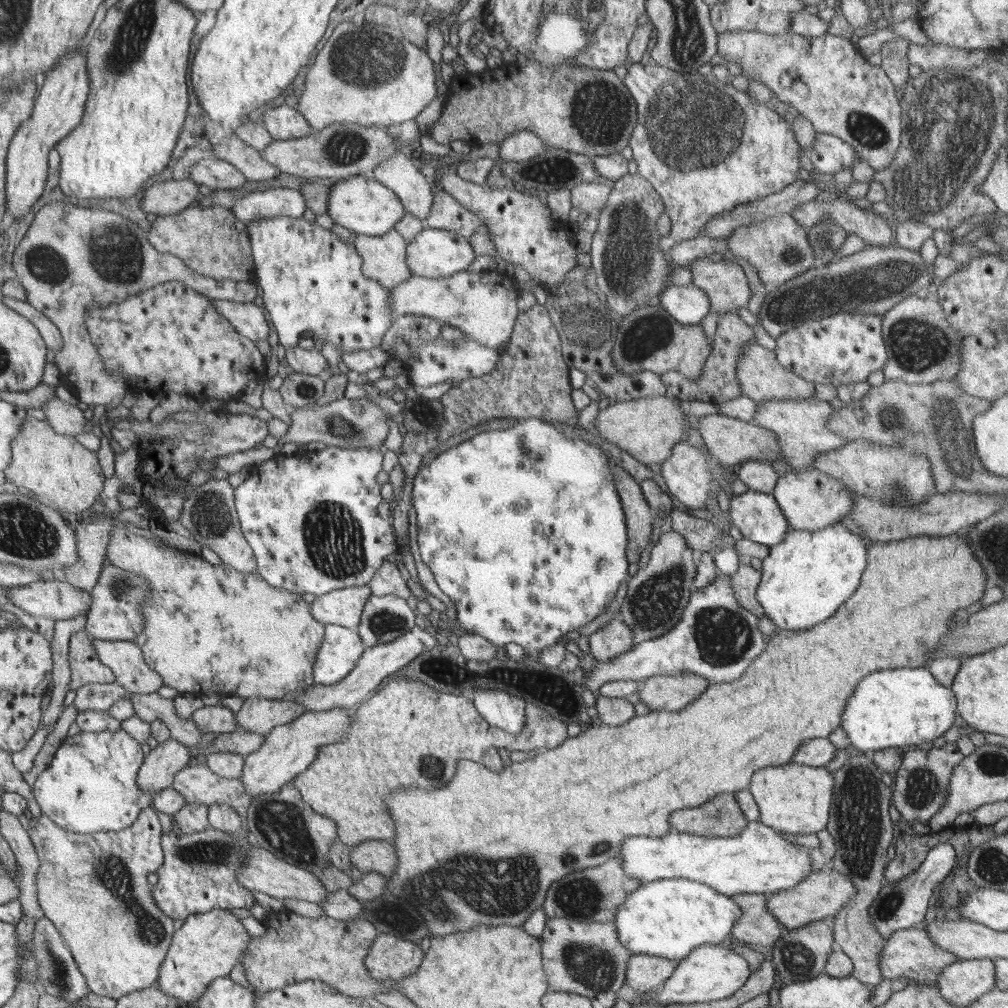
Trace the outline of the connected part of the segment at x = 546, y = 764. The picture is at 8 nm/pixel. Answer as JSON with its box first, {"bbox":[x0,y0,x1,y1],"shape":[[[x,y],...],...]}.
{"bbox":[384,530,986,937],"shape":[[[964,530],[953,533],[949,537],[912,537],[899,541],[873,541],[869,543],[867,551],[869,565],[862,573],[859,587],[848,600],[845,600],[838,607],[831,619],[820,622],[814,628],[775,632],[767,638],[765,649],[752,661],[752,664],[748,666],[740,678],[732,682],[716,683],[709,686],[700,698],[697,698],[695,702],[691,702],[682,710],[670,713],[668,711],[651,710],[648,714],[635,716],[632,720],[620,726],[610,726],[596,722],[585,732],[582,731],[575,737],[568,736],[560,746],[550,750],[538,750],[538,755],[534,755],[534,757],[530,755],[528,760],[511,763],[500,770],[492,770],[491,768],[488,770],[489,767],[485,767],[483,764],[463,759],[458,764],[458,768],[462,768],[462,770],[458,770],[455,774],[458,778],[454,778],[454,782],[450,782],[444,788],[438,788],[438,790],[432,790],[432,792],[418,790],[418,788],[406,788],[406,790],[398,790],[394,794],[392,792],[384,794],[385,806],[390,810],[390,818],[393,818],[394,826],[396,826],[396,840],[391,839],[391,841],[394,844],[396,854],[398,854],[397,869],[392,877],[388,877],[386,893],[389,892],[414,906],[424,916],[432,937],[457,933],[460,930],[476,928],[478,925],[522,927],[536,910],[543,908],[550,884],[553,885],[554,882],[565,878],[574,870],[598,867],[605,861],[618,858],[618,853],[612,850],[612,846],[622,844],[626,838],[632,838],[632,836],[652,838],[665,836],[669,833],[670,814],[674,810],[696,808],[698,805],[708,802],[717,794],[734,793],[748,789],[751,778],[757,770],[767,766],[790,763],[791,758],[797,752],[797,748],[805,740],[810,740],[811,737],[824,738],[830,736],[832,730],[841,727],[842,713],[845,712],[848,698],[852,698],[858,682],[864,676],[878,670],[886,670],[886,668],[901,669],[902,667],[918,668],[927,666],[932,661],[929,660],[927,652],[939,648],[939,642],[943,638],[946,641],[950,633],[950,626],[952,626],[955,618],[954,614],[960,608],[964,610],[972,604],[981,602],[985,593],[984,590],[986,590],[984,568],[978,562],[978,558],[974,556],[974,552],[970,550]]]}

